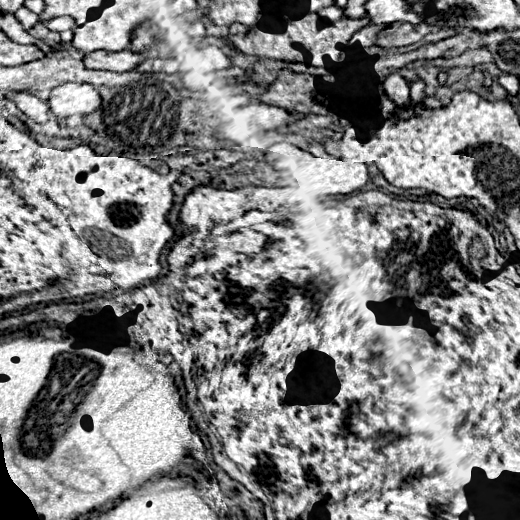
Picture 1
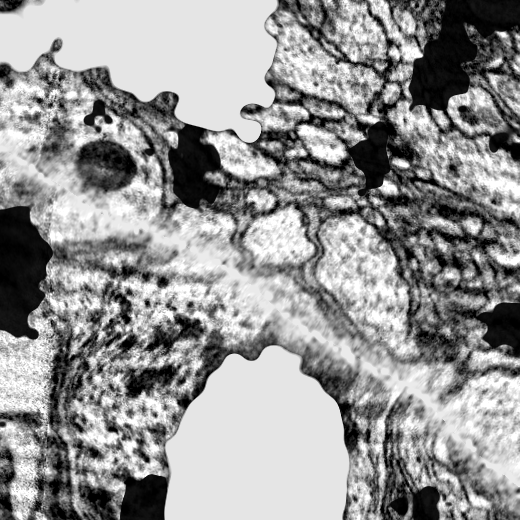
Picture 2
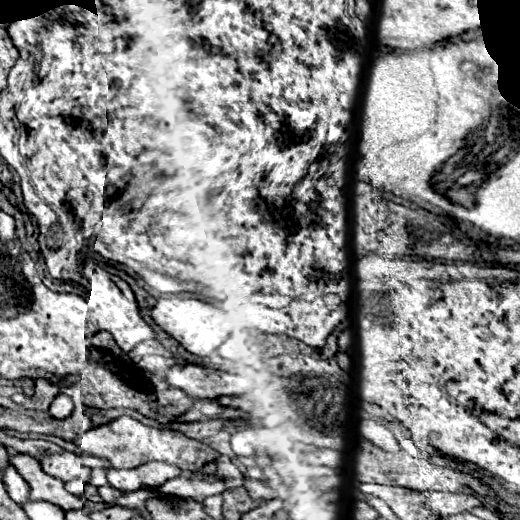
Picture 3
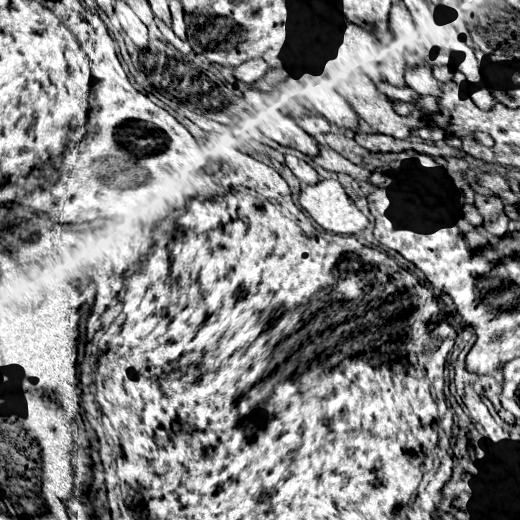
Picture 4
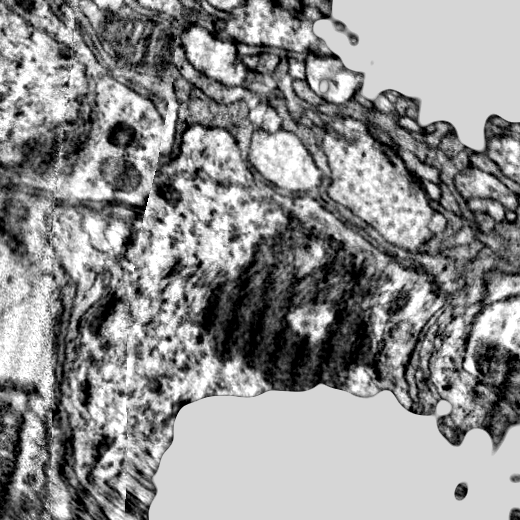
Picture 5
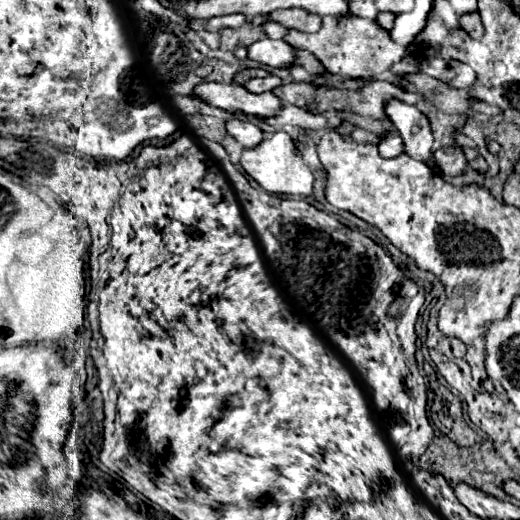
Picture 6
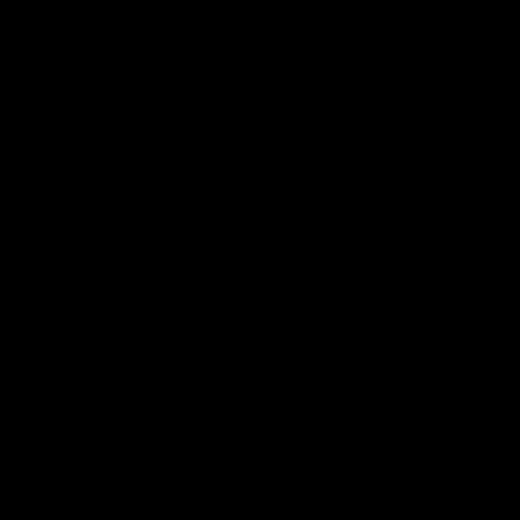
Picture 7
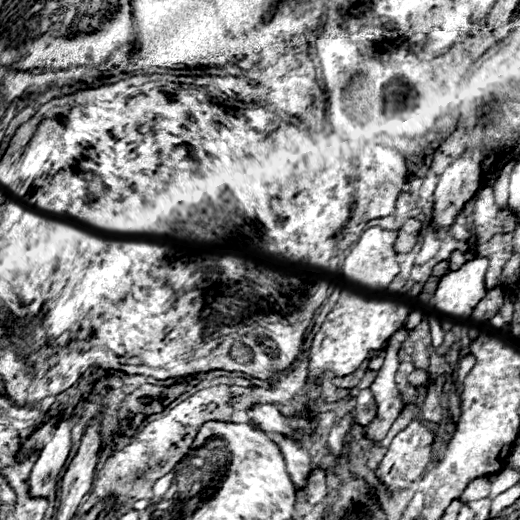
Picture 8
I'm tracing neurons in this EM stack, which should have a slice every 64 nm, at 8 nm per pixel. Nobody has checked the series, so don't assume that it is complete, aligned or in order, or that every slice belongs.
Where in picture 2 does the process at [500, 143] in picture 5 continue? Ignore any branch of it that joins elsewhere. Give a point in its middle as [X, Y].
[509, 251]

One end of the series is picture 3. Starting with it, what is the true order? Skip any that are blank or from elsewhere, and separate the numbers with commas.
3, 1, 6, 4, 2, 8, 5

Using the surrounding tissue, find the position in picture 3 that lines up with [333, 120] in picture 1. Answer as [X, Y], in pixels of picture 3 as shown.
[141, 359]

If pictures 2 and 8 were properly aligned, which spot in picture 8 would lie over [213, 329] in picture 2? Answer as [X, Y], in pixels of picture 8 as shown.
[277, 220]

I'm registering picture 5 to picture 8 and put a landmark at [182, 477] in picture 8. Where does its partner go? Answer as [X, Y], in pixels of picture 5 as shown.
[515, 396]

